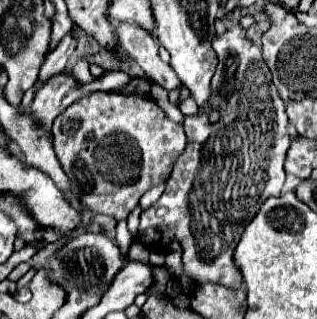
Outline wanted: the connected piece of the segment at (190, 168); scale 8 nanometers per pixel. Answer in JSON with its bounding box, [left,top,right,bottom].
[138,25,290,289]

